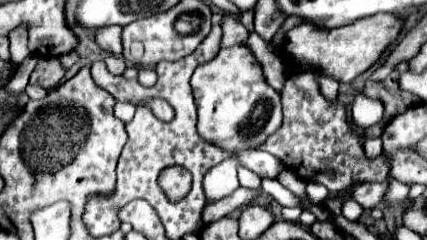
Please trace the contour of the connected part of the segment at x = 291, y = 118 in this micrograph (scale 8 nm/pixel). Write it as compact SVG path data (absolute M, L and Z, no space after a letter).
M296 70L288 76L282 90L284 120L282 126L260 146L276 156L288 170L306 182L324 184L330 194L340 196L362 182L382 182L390 174L390 158L380 154L368 158L362 146L362 134L346 116L346 106L338 100L332 104L320 92L318 74Z

